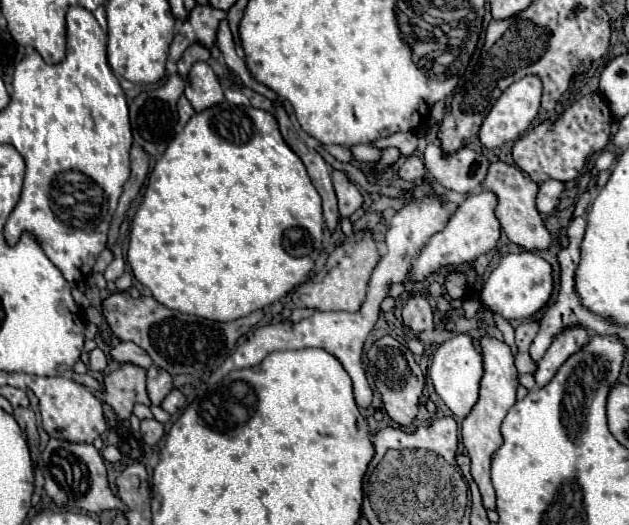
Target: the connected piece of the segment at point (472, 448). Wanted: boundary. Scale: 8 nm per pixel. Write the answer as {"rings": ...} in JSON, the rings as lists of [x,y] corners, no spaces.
{"rings":[[[485,337],[485,339],[479,341],[479,345],[481,345],[481,353],[483,353],[485,375],[481,379],[479,401],[461,425],[461,437],[463,437],[463,445],[465,445],[465,449],[469,453],[469,459],[471,459],[471,475],[473,475],[473,479],[475,479],[479,491],[481,491],[483,507],[485,509],[495,509],[495,491],[493,491],[491,477],[489,477],[491,453],[497,451],[499,445],[503,443],[501,433],[499,433],[499,425],[501,425],[503,417],[507,415],[509,407],[515,403],[515,393],[517,393],[517,387],[519,387],[519,373],[515,369],[513,355],[511,355],[509,347],[503,341]]]}

